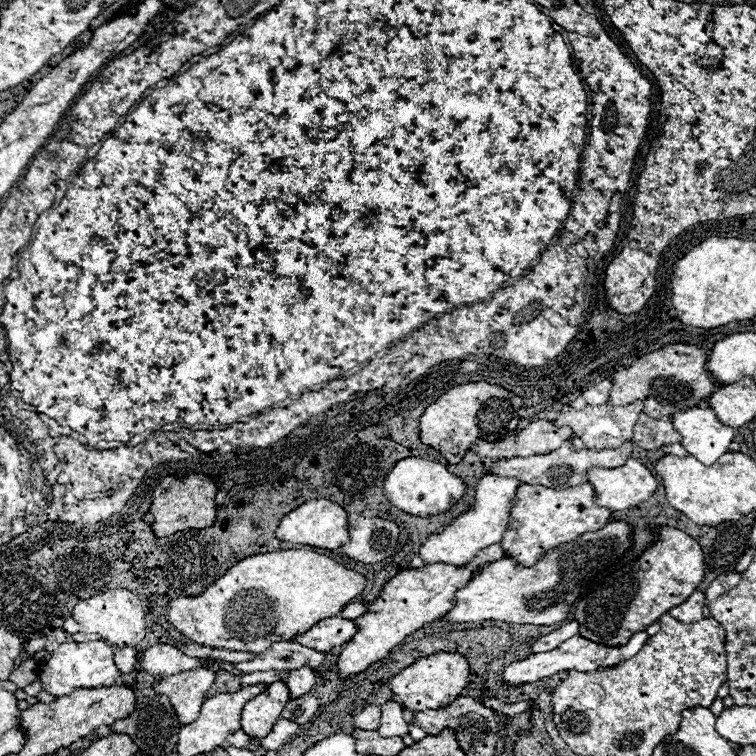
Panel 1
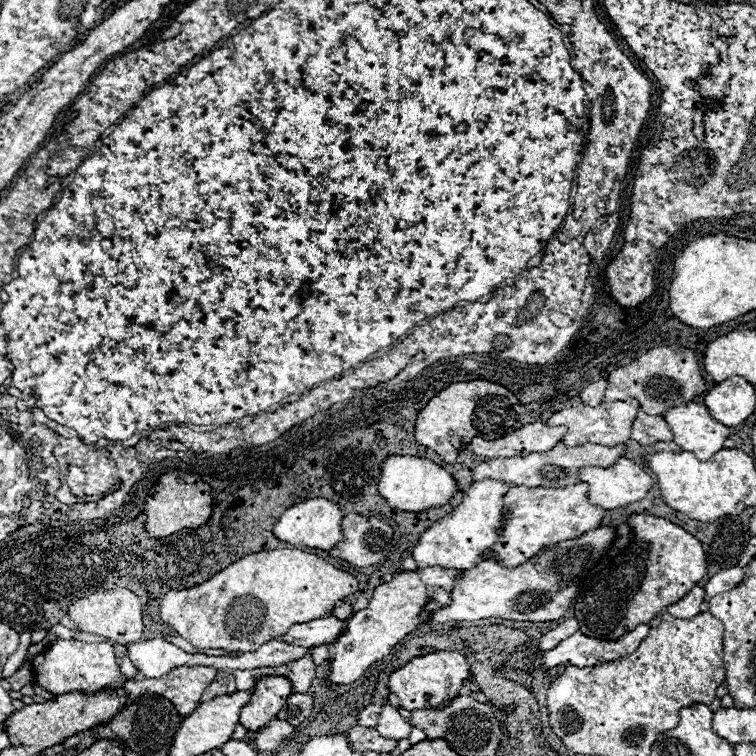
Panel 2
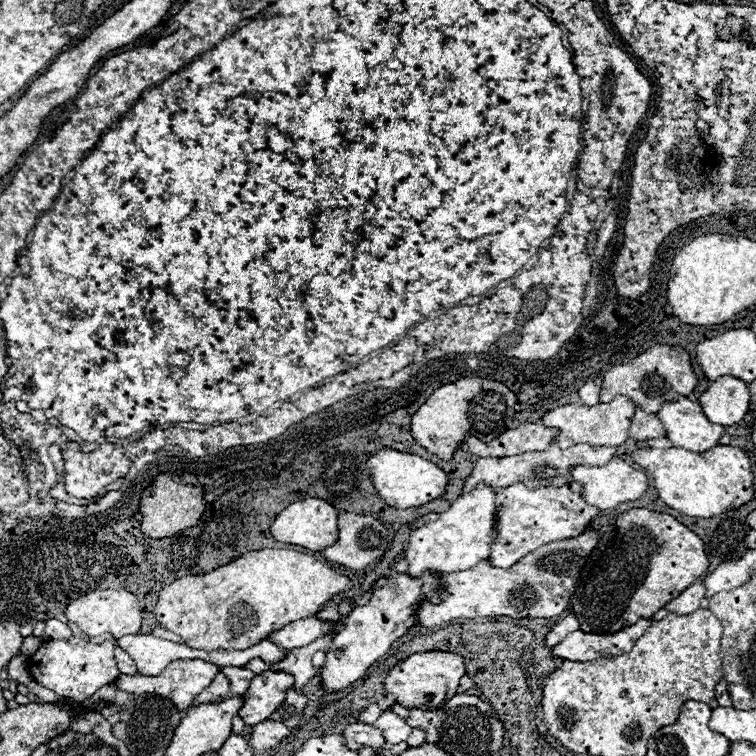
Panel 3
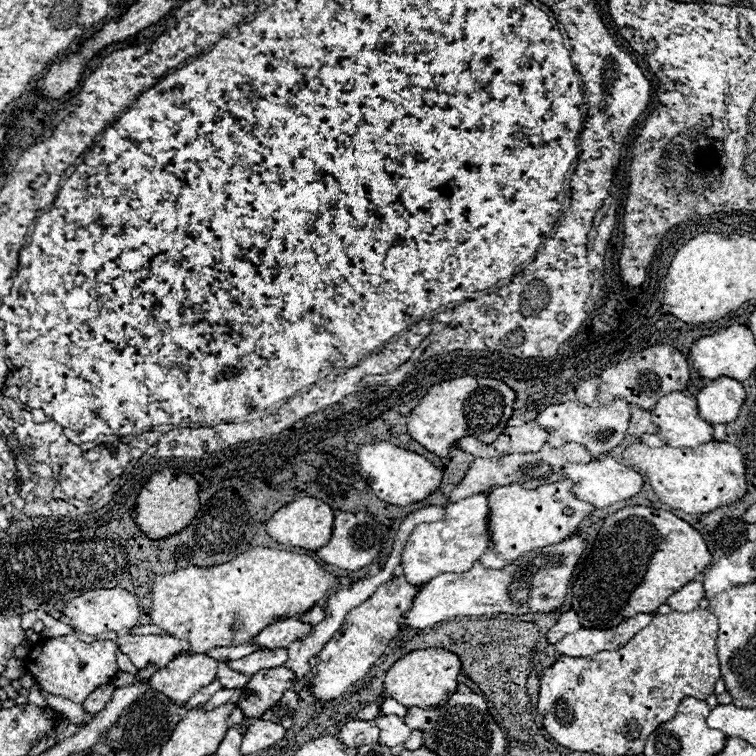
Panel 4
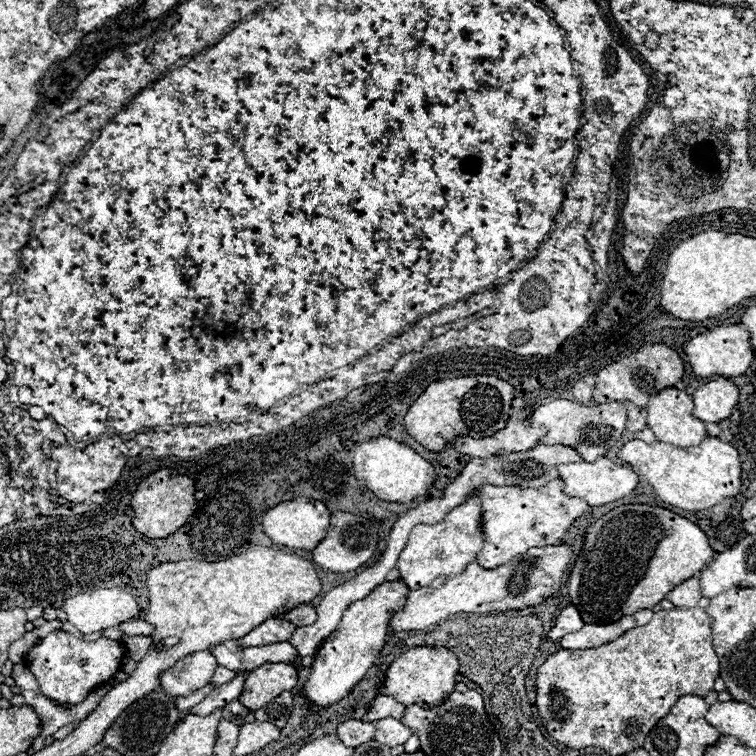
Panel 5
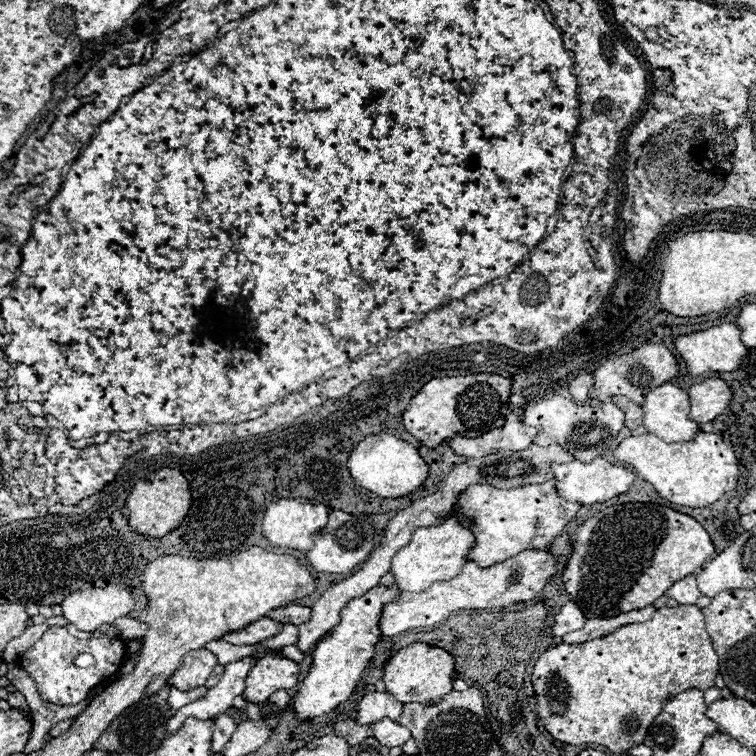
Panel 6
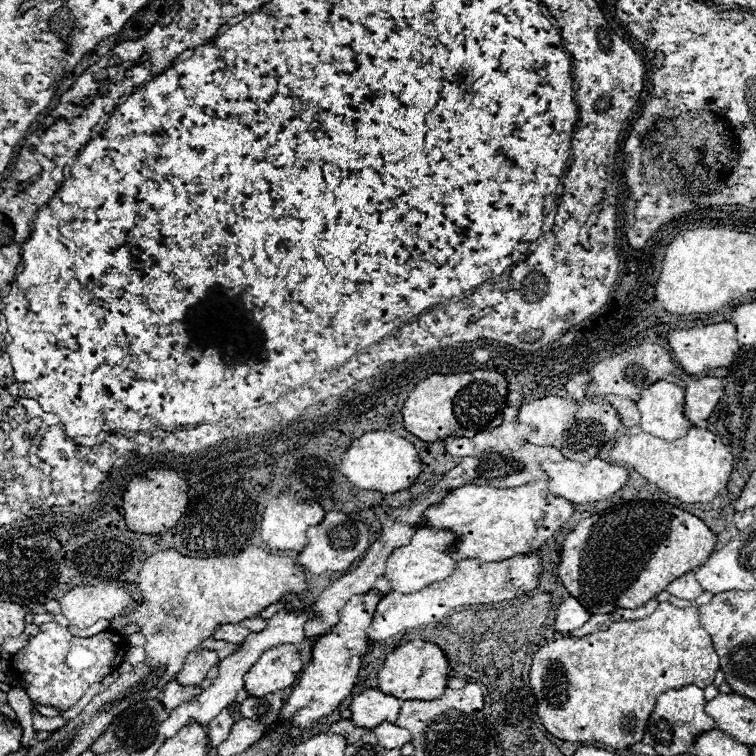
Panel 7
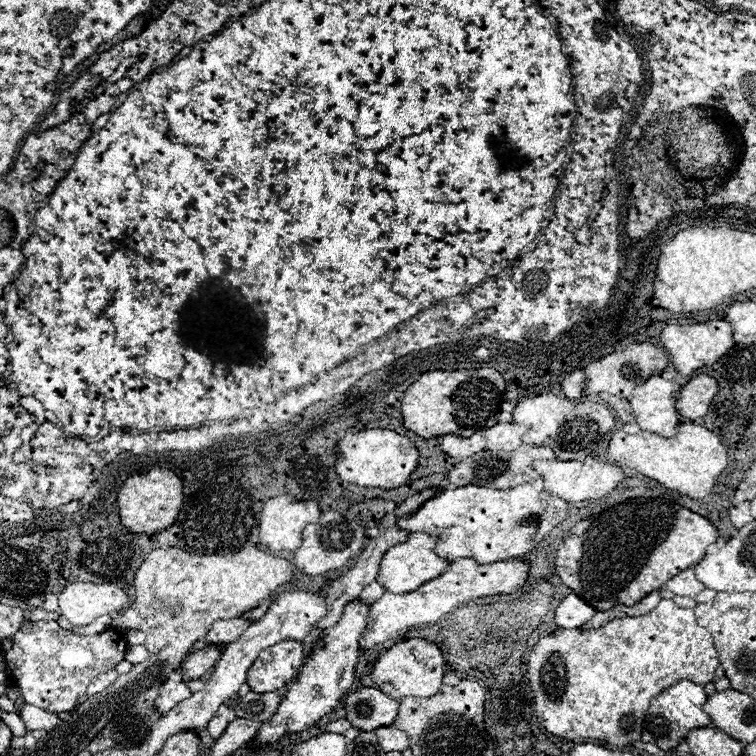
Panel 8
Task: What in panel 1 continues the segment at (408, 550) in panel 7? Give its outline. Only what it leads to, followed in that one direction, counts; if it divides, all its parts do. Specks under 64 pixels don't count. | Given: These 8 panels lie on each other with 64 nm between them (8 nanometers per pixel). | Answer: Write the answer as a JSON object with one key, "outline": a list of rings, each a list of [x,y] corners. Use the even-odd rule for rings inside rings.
{"outline":[[[484,476],[480,482],[474,486],[474,502],[470,510],[458,514],[452,522],[448,522],[442,532],[434,532],[428,536],[428,540],[420,546],[418,556],[426,564],[454,564],[454,566],[466,566],[478,550],[488,548],[496,542],[500,542],[502,534],[508,528],[510,520],[510,508],[512,508],[512,498],[520,482],[516,478],[500,478],[500,476]]]}

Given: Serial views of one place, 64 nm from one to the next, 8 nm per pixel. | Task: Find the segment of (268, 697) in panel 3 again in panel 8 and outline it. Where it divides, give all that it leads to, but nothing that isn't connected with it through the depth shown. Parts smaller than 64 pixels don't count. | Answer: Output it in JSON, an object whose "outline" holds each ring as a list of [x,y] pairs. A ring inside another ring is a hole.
{"outline":[[[282,640],[258,654],[248,670],[248,686],[252,692],[264,694],[280,690],[286,682],[298,676],[302,666],[302,642]]]}

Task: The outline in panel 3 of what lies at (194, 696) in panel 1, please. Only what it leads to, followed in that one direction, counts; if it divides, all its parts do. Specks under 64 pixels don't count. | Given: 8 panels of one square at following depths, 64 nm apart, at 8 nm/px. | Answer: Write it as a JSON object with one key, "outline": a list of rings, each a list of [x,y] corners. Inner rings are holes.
{"outline":[[[180,660],[180,662],[170,662],[170,666],[166,666],[166,670],[162,670],[162,674],[158,676],[128,676],[128,674],[120,674],[114,680],[114,686],[118,690],[124,690],[128,694],[142,694],[142,692],[154,692],[160,694],[164,698],[170,698],[174,702],[174,706],[178,706],[178,710],[188,710],[192,706],[192,700],[206,688],[210,686],[210,682],[214,680],[214,676],[218,674],[218,666],[214,666],[212,662],[204,662],[204,660]]]}

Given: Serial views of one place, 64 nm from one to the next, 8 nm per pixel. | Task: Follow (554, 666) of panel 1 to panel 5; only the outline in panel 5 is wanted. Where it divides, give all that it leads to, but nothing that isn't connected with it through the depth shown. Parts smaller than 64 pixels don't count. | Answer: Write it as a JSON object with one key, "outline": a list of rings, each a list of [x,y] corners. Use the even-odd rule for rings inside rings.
{"outline":[[[640,610],[640,612],[634,612],[626,618],[620,618],[618,622],[612,622],[612,624],[586,624],[582,630],[566,634],[560,640],[560,646],[568,648],[568,650],[584,650],[584,648],[602,646],[610,640],[616,640],[626,630],[650,622],[652,614],[654,614],[652,610]]]}

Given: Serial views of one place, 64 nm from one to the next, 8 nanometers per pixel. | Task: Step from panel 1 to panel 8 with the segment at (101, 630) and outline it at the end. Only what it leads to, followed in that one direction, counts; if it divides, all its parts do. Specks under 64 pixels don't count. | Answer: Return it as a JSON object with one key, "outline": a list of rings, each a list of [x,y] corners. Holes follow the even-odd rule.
{"outline":[[[74,582],[58,594],[58,614],[72,626],[86,626],[102,614],[114,614],[128,604],[128,594],[112,584]]]}

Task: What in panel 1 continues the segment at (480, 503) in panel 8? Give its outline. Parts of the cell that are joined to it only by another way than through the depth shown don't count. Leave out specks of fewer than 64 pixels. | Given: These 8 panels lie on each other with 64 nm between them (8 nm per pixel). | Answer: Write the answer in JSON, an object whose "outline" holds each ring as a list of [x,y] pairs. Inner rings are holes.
{"outline":[[[580,484],[566,490],[554,490],[546,486],[528,486],[518,488],[518,498],[514,498],[514,510],[510,510],[510,526],[500,540],[506,556],[516,560],[520,566],[534,566],[540,554],[576,540],[580,534],[600,530],[610,520],[610,510],[594,504],[594,490],[590,484]]]}

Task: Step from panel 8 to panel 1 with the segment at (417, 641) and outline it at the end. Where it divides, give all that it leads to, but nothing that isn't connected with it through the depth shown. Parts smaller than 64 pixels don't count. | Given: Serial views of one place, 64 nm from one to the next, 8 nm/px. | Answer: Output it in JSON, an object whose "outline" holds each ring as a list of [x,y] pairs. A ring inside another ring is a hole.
{"outline":[[[436,652],[416,660],[414,664],[398,672],[390,680],[390,690],[396,694],[396,700],[402,702],[404,708],[418,712],[418,710],[448,706],[450,702],[454,702],[454,698],[458,698],[462,688],[466,688],[466,684],[470,682],[468,678],[470,678],[470,666],[462,654],[446,656],[444,652]]]}

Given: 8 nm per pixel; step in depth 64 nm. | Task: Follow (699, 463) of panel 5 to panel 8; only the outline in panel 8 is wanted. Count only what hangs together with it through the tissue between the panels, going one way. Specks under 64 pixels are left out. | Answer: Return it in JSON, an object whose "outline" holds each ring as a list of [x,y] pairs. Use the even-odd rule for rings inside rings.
{"outline":[[[682,420],[676,426],[676,434],[664,438],[654,432],[638,432],[626,434],[622,430],[610,436],[610,444],[606,450],[606,458],[616,464],[624,464],[642,472],[644,476],[660,482],[670,490],[678,490],[690,498],[704,498],[710,494],[718,476],[728,464],[726,448],[716,434],[712,434],[706,426],[694,424],[690,420]]]}

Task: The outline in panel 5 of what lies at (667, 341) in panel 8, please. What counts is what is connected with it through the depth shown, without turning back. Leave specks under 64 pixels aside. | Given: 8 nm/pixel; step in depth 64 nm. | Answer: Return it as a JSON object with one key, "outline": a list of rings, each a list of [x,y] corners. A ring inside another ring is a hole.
{"outline":[[[728,324],[728,326],[716,326],[708,330],[706,334],[698,334],[684,342],[684,354],[690,366],[690,372],[698,378],[708,376],[742,376],[746,368],[752,362],[754,348],[748,342],[748,332],[740,324]]]}

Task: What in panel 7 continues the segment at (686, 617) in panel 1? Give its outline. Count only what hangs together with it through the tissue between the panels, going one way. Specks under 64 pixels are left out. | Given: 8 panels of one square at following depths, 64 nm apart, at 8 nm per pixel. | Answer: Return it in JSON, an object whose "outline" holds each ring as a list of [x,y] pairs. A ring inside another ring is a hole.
{"outline":[[[686,572],[682,578],[676,578],[674,582],[670,582],[670,586],[666,586],[666,590],[672,596],[684,598],[684,600],[694,600],[702,594],[702,586],[694,578],[694,572]]]}

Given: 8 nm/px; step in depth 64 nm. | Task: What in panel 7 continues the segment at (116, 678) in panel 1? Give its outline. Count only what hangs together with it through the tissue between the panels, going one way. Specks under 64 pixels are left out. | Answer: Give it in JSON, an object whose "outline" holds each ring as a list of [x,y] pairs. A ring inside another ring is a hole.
{"outline":[[[46,622],[38,628],[40,632],[32,636],[30,642],[10,658],[10,668],[16,670],[28,684],[28,698],[40,706],[68,710],[84,696],[90,684],[114,672],[116,666],[124,662],[124,656],[128,652],[128,642],[118,632],[100,632],[92,638],[78,638],[56,622]]]}

